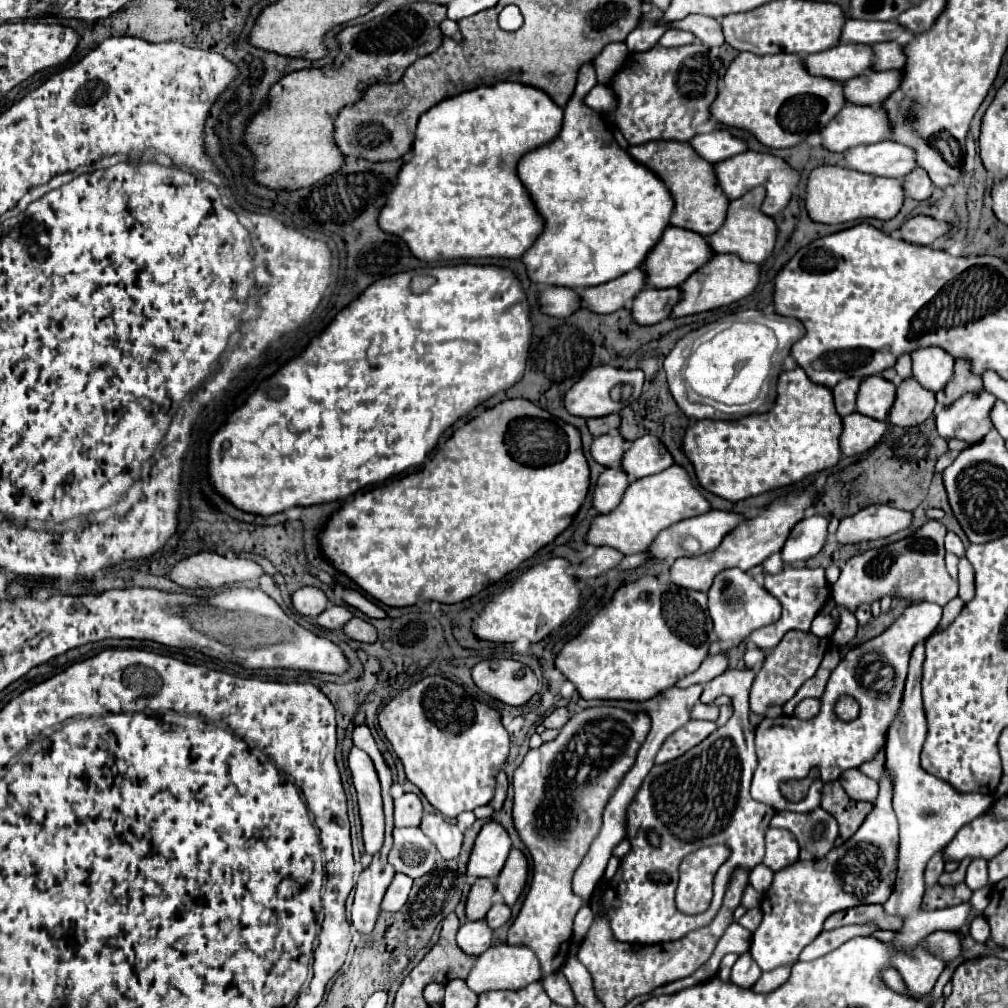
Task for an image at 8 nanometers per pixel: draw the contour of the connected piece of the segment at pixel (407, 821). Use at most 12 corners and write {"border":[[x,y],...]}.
{"border":[[416,794],[394,800],[396,826],[420,826],[424,816]]}

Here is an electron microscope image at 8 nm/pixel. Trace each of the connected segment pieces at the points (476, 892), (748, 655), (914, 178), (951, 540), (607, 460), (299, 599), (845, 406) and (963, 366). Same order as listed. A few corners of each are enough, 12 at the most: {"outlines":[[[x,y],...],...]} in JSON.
{"outlines":[[[488,878],[474,882],[466,918],[480,920],[492,906],[496,886]],[[756,646],[746,648],[744,662],[754,672],[760,670],[766,652]],[[914,168],[902,180],[906,194],[926,200],[934,190],[926,170]],[[954,532],[946,534],[946,552],[964,556],[964,544]],[[618,432],[594,438],[590,452],[598,464],[614,466],[626,452]],[[304,586],[292,594],[294,610],[318,616],[328,606],[320,588]],[[846,378],[832,388],[840,416],[856,412],[860,380]],[[956,360],[954,378],[936,394],[950,406],[962,394],[982,392],[982,378]]]}

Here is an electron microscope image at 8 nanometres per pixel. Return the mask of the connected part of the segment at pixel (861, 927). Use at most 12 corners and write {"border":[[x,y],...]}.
{"border":[[874,922],[822,930],[800,960],[816,960],[854,936],[870,936]]}

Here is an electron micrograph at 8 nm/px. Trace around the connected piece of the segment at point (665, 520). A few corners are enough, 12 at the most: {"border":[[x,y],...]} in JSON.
{"border":[[680,464],[634,480],[588,544],[622,554],[710,502]]}

